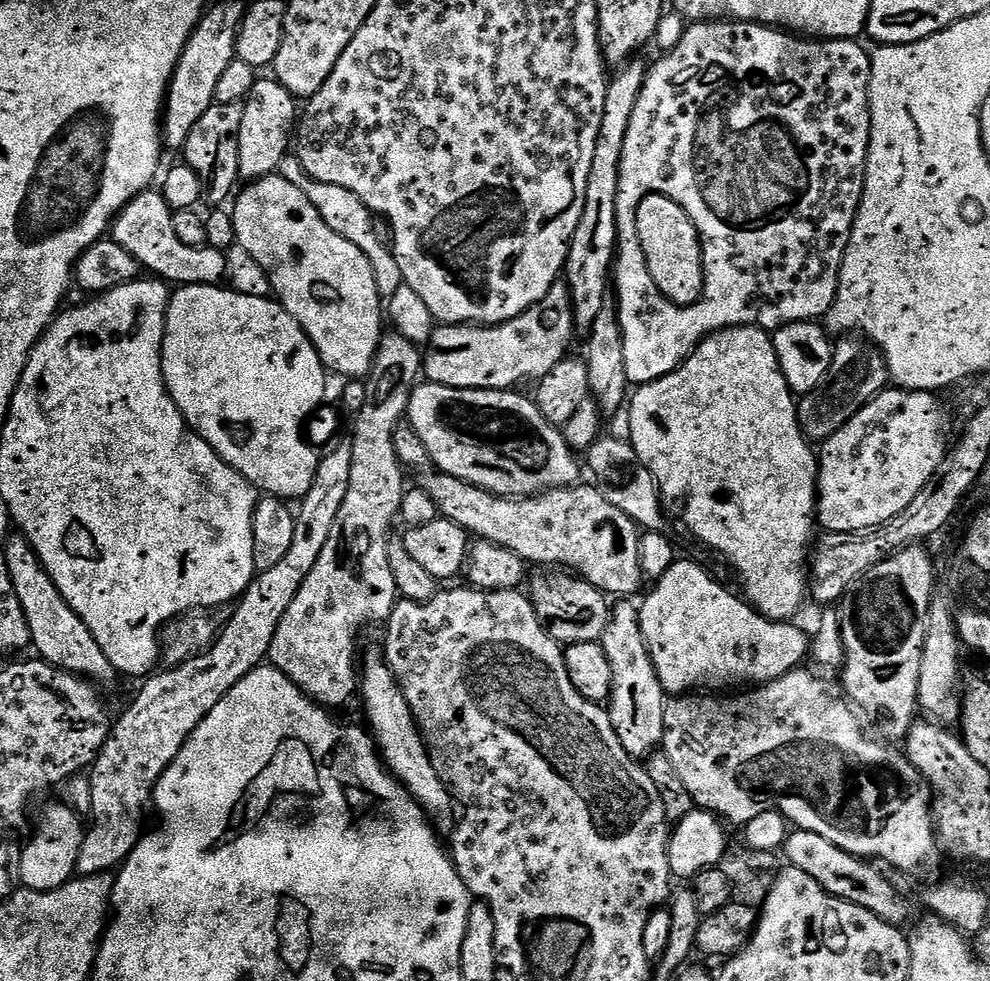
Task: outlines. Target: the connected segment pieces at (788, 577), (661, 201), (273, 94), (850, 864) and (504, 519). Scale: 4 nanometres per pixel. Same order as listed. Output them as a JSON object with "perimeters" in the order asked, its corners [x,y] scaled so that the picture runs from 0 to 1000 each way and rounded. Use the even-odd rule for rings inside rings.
{"perimeters":[[[[744,330],[736,334],[728,334],[727,337],[712,343],[700,355],[699,362],[677,382],[656,391],[645,392],[637,401],[633,420],[635,440],[633,443],[636,445],[636,452],[646,470],[658,479],[659,486],[663,488],[663,496],[667,499],[670,517],[678,525],[680,522],[695,537],[697,545],[704,546],[713,558],[728,563],[735,570],[736,577],[747,586],[747,591],[752,594],[751,607],[764,623],[776,629],[777,632],[799,633],[803,629],[800,627],[811,618],[812,608],[814,612],[818,603],[818,583],[814,576],[818,571],[818,556],[822,550],[820,541],[825,541],[826,538],[824,528],[826,465],[816,445],[812,443],[805,409],[790,381],[777,339],[759,330]]],[[[657,198],[645,207],[639,220],[641,241],[663,287],[669,292],[669,306],[677,312],[697,312],[695,308],[699,304],[705,304],[707,308],[707,298],[713,298],[717,287],[707,283],[707,270],[710,268],[707,243],[691,212],[671,199]]],[[[278,80],[260,81],[259,86],[253,92],[251,101],[245,103],[246,115],[244,116],[244,133],[240,137],[240,169],[242,170],[242,183],[254,186],[264,183],[266,179],[276,178],[279,171],[287,163],[287,158],[292,158],[293,148],[297,143],[297,131],[301,126],[301,102],[285,88]]],[[[800,846],[796,849],[790,865],[790,873],[799,884],[810,887],[826,899],[838,912],[851,915],[855,919],[863,919],[881,932],[894,938],[897,942],[913,944],[917,938],[917,917],[888,889],[888,884],[882,883],[878,878],[861,873],[855,866],[842,862],[830,850]]],[[[443,479],[433,480],[429,485],[432,485],[426,490],[429,507],[435,510],[437,519],[447,529],[459,532],[478,547],[493,550],[523,565],[534,576],[571,575],[574,578],[571,580],[577,581],[585,590],[594,592],[605,603],[618,610],[638,610],[634,608],[645,601],[646,594],[652,594],[653,588],[646,579],[647,539],[632,524],[628,524],[624,516],[612,512],[606,498],[601,495],[593,497],[590,491],[586,491],[577,497],[556,497],[540,508],[522,508],[492,502]]]]}

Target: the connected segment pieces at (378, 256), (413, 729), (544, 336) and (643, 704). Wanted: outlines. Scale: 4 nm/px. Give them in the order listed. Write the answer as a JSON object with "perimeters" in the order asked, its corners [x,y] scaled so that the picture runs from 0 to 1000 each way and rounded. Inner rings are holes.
{"perimeters":[[[[299,169],[293,173],[290,172],[289,178],[293,186],[297,186],[307,195],[309,202],[313,202],[313,206],[317,206],[321,218],[327,223],[329,230],[333,230],[333,234],[337,234],[345,243],[358,247],[358,251],[362,251],[362,255],[366,255],[370,259],[371,266],[374,267],[375,275],[378,277],[379,291],[382,292],[385,305],[394,305],[398,298],[408,290],[405,276],[400,261],[397,260],[389,246],[387,249],[379,238],[380,232],[376,229],[377,217],[373,216],[370,209],[365,206],[362,198],[340,188],[326,188],[320,183],[314,183],[306,173]]],[[[383,660],[374,662],[369,669],[367,666],[366,685],[367,681],[368,690],[363,690],[362,705],[363,708],[368,708],[368,726],[372,729],[373,738],[371,741],[374,743],[374,749],[379,754],[392,786],[407,799],[413,811],[428,825],[437,837],[443,840],[444,836],[445,845],[446,843],[456,845],[459,840],[457,811],[448,803],[448,798],[444,796],[434,777],[432,762],[428,758],[424,743],[420,741],[420,733],[416,730],[410,712],[404,706],[404,696],[392,680]]],[[[565,285],[552,300],[549,306],[544,306],[527,320],[509,330],[496,332],[470,332],[467,330],[454,330],[440,332],[436,335],[434,346],[436,355],[427,360],[427,382],[437,391],[455,393],[456,396],[503,396],[517,398],[528,387],[544,389],[560,373],[573,364],[578,343],[581,344],[581,326],[578,324],[578,312],[575,296],[571,286]]],[[[634,614],[623,616],[626,617],[623,620],[621,617],[608,649],[610,666],[618,684],[618,707],[612,725],[632,769],[655,773],[671,757],[673,706],[659,677],[659,670],[655,668],[655,656],[646,641],[643,621],[637,620]]]]}

